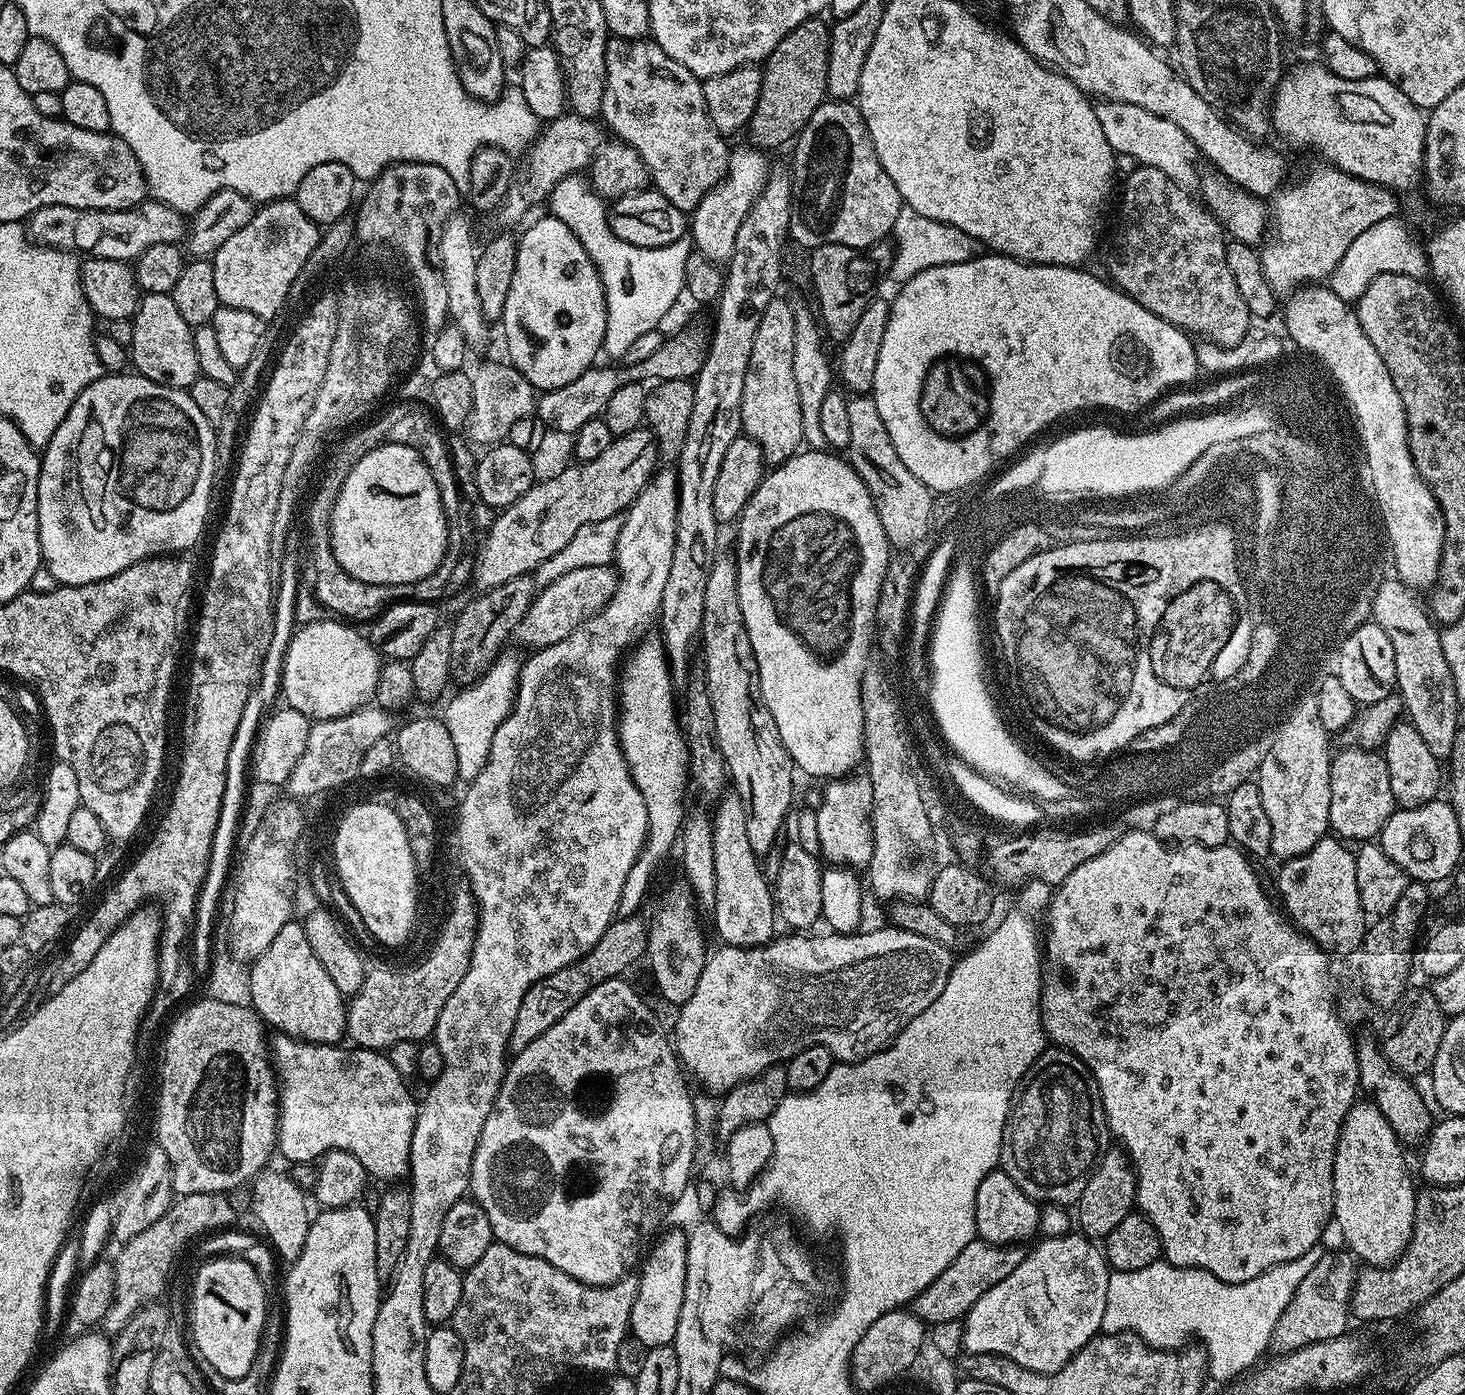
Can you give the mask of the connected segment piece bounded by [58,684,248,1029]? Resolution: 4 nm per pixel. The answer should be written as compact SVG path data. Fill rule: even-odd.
M204 684L204 688L196 688L196 692L186 692L188 699L188 717L184 720L184 749L180 752L180 773L176 776L176 785L172 788L172 797L168 800L168 809L152 836L152 841L136 856L136 861L128 869L115 877L112 889L100 900L100 905L92 912L92 917L77 930L71 933L72 941L68 944L68 953L58 968L58 974L64 980L82 974L90 962L94 962L94 954L102 950L102 946L116 930L122 926L133 912L137 912L151 896L164 899L162 909L162 927L160 930L160 951L158 959L160 970L156 995L148 1011L144 1014L143 1027L156 1028L160 1019L175 1006L179 1000L189 999L188 991L192 988L192 961L190 945L192 930L196 926L196 903L200 897L202 886L206 882L206 874L210 866L210 850L214 846L214 830L218 830L218 816L222 810L222 796L226 794L226 770L230 762L230 746L234 742L234 734L238 730L238 722L242 722L242 710L248 699L244 696L244 684Z

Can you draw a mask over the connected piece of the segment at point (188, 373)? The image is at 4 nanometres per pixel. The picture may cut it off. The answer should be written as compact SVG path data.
M149 292L141 295L136 315L131 319L134 338L130 349L130 364L139 375L150 378L167 388L191 389L198 377L198 354L194 354L193 325L182 318L174 298L167 292Z

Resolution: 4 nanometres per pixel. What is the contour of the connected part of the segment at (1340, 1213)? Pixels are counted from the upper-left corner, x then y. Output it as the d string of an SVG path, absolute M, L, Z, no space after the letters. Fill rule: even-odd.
M1357 1102L1346 1114L1334 1154L1334 1202L1332 1215L1334 1224L1340 1227L1340 1236L1345 1240L1347 1251L1357 1261L1373 1267L1390 1266L1399 1260L1401 1253L1412 1237L1414 1214L1416 1213L1417 1185L1412 1185L1408 1164L1404 1161L1405 1145L1397 1140L1390 1122L1376 1108L1375 1103Z

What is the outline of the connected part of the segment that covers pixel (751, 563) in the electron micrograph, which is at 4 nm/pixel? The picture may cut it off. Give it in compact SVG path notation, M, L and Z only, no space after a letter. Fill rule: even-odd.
M804 450L799 454L792 456L789 460L782 464L777 464L765 475L760 481L759 486L754 490L754 494L749 498L748 504L744 507L744 512L738 521L740 529L736 532L736 552L734 551L734 559L736 562L736 573L738 574L738 602L742 606L742 614L744 615L744 625L746 626L746 634L750 634L750 646L754 650L754 658L758 662L758 674L760 675L760 689L762 690L762 698L766 702L766 706L770 710L770 714L774 718L774 726L778 726L778 734L782 734L782 746L786 746L786 750L790 754L793 765L797 769L800 768L808 776L824 776L823 778L839 778L849 775L864 759L864 719L862 718L862 678L864 673L869 671L868 655L871 654L872 648L874 652L874 637L878 632L876 623L876 611L878 610L878 602L880 601L880 591L882 590L882 582L886 578L886 570L890 563L890 545L886 534L883 532L882 524L879 522L878 512L875 509L874 502L871 501L870 490L863 484L862 478L852 468L849 461L843 455L837 454L832 450Z

